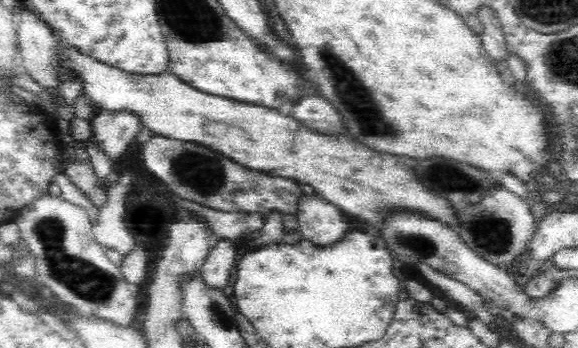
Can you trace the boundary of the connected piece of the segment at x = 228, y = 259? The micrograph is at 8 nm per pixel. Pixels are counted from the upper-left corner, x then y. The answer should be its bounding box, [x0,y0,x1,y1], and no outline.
[201,239,238,289]

